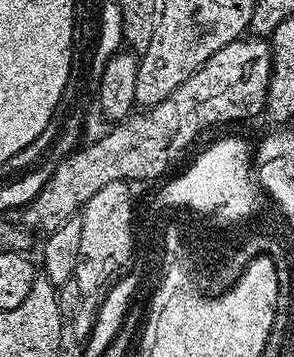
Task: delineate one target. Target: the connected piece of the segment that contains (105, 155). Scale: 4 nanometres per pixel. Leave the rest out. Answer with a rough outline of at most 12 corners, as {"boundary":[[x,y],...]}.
{"boundary":[[269,40],[220,47],[168,99],[67,154],[25,206],[49,231],[108,183],[165,178],[263,112]]}

